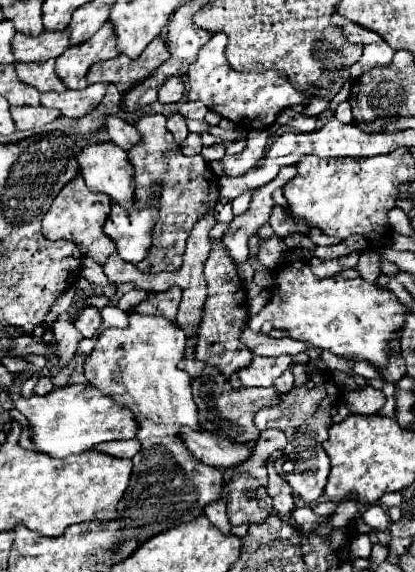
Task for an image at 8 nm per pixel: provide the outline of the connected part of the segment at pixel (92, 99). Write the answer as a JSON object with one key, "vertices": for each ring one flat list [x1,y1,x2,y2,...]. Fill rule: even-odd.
{"vertices":[[92,84,84,90,64,90,64,92,44,92,40,96,42,106,60,110,66,118,82,118,88,112,92,112,104,98,106,86,104,84]]}

